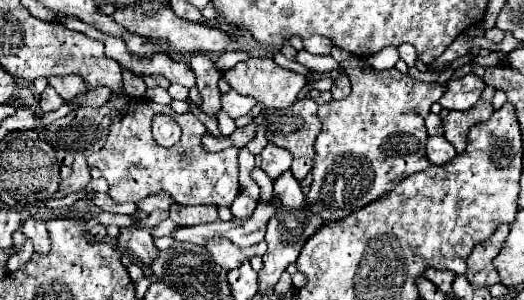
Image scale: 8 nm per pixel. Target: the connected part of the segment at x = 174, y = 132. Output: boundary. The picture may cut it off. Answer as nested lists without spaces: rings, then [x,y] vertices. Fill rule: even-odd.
[[[165,113],[155,115],[153,129],[155,131],[159,129],[159,145],[163,145],[163,147],[175,145],[181,137],[181,131],[179,131],[179,125],[175,123],[175,119],[171,115],[165,115]]]

